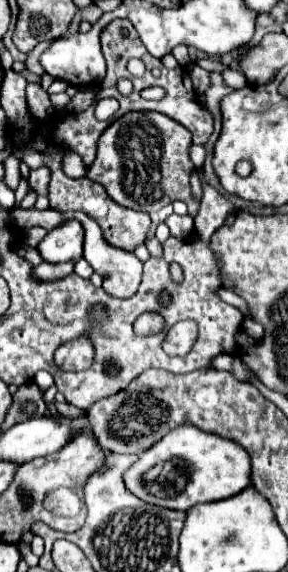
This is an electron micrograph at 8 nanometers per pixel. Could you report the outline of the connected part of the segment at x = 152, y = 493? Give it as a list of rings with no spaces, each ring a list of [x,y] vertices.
[[[182,425],[144,451],[122,479],[132,495],[150,505],[188,511],[198,503],[220,501],[246,489],[250,485],[250,457],[230,439]]]

